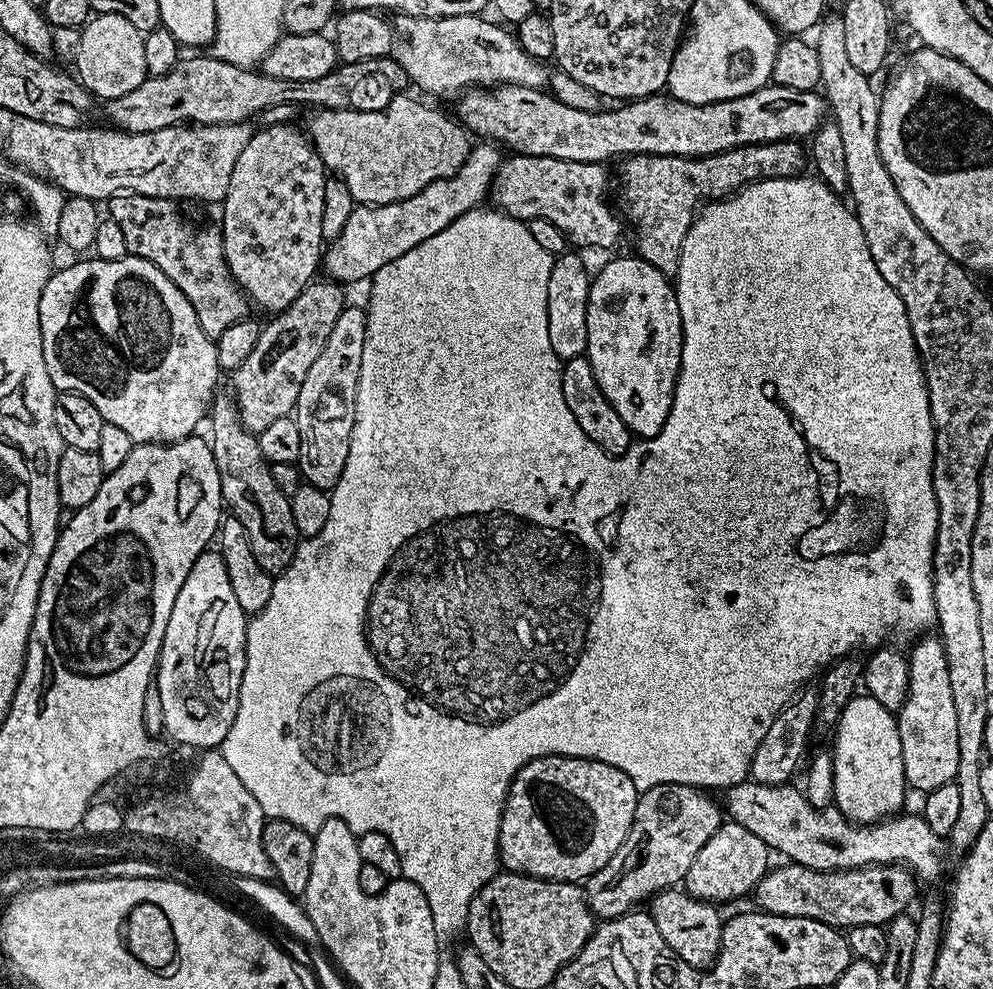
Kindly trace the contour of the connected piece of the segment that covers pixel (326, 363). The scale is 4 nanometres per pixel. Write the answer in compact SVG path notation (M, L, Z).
M346 306L342 314L338 314L338 322L334 322L334 330L330 330L330 338L326 338L326 346L322 346L322 354L314 358L314 366L310 366L309 372L306 373L306 382L302 382L302 390L298 390L298 402L294 415L302 437L302 454L298 467L305 484L331 490L342 478L342 470L346 470L346 458L350 458L350 438L354 430L356 395L358 394L358 374L362 366L362 346L366 342L367 325L368 313L363 307Z

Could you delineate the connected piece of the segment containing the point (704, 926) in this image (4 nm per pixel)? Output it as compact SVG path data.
M683 887L665 888L663 892L657 892L651 897L650 915L652 921L658 926L658 934L686 962L695 968L707 968L716 961L716 956L720 952L722 942L722 930L724 920L715 903L700 900L697 896L692 896Z

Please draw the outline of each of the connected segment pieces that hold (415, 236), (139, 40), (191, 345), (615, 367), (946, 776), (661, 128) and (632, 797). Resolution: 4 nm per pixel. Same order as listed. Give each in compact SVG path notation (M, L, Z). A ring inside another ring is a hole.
M480 142L468 153L466 162L453 176L430 182L418 194L402 202L389 204L362 204L353 207L342 234L327 245L322 256L322 268L331 279L351 286L355 280L367 281L382 266L402 258L406 250L414 250L426 238L434 238L446 226L460 221L462 214L471 208L479 208L489 199L492 190L492 179L500 168L502 152L495 143Z
M118 14L93 15L81 29L75 60L77 79L88 92L106 102L136 90L148 77L144 35Z
M127 254L116 261L104 261L97 258L80 258L77 264L68 264L64 269L53 271L48 277L46 286L40 291L40 301L38 302L38 318L40 319L40 333L42 334L42 354L46 358L46 374L50 374L50 382L60 392L77 392L82 394L82 398L90 398L94 402L94 407L98 409L98 414L102 414L105 424L113 424L126 430L130 438L136 444L159 444L161 442L171 442L174 440L185 440L186 437L193 435L200 424L200 419L207 417L210 412L210 405L217 395L216 383L220 380L220 356L216 353L217 341L208 336L202 330L202 326L196 317L194 306L148 260L141 256Z
M639 255L620 256L617 260L612 260L600 273L591 277L592 285L590 286L590 294L588 295L588 309L586 310L586 334L588 335L588 351L586 353L590 366L594 366L594 378L598 378L598 386L602 390L602 394L606 394L606 398L610 402L610 406L614 406L614 410L618 410L618 418L622 418L622 422L626 422L626 426L637 437L653 436L658 434L658 430L662 430L662 426L666 422L666 418L670 414L670 406L672 405L672 395L676 389L676 379L680 373L680 359L682 358L682 322L680 321L680 311L678 310L678 298L676 297L676 289L673 281L665 276L662 270L658 270L650 262L641 260Z
M935 635L927 636L920 638L925 640L918 641L908 656L910 666L908 697L898 713L904 778L907 787L917 788L920 794L927 794L938 786L953 783L958 774L958 717L954 711L954 697L950 695L950 670L946 670L946 650Z
M498 84L492 87L481 86L479 88L469 88L459 97L460 105L457 106L455 115L461 124L468 129L469 133L480 135L480 138L487 138L505 149L522 156L545 156L546 158L566 158L566 162L590 162L591 164L604 164L611 156L627 158L630 156L713 156L719 152L729 152L731 148L744 148L747 144L769 144L775 140L794 140L799 141L800 136L811 137L812 133L825 123L826 120L826 100L819 91L803 92L802 90L790 90L789 88L777 88L775 86L765 86L746 94L742 98L730 98L722 102L710 102L709 104L691 104L676 100L670 94L657 94L655 96L645 96L642 100L631 101L627 106L620 106L617 112L587 112L586 110L574 110L574 106L566 106L566 102L557 100L551 91L538 88L527 88L521 84Z
M577 756L534 758L530 762L526 762L526 766L517 770L516 777L513 778L512 785L508 788L508 796L504 800L504 813L500 815L500 863L507 871L520 872L524 876L537 876L539 880L587 881L588 877L594 875L598 870L602 870L602 866L606 866L606 862L610 862L610 858L614 858L618 846L622 846L622 842L634 822L637 799L638 793L631 778L614 766L606 766L606 762L587 760Z

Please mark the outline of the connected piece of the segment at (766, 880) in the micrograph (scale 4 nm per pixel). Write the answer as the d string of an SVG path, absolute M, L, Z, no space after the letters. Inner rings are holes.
M784 862L781 868L775 868L765 872L764 877L756 883L755 907L759 911L772 912L775 916L814 918L818 922L829 924L831 928L841 930L871 924L886 926L895 916L909 911L908 903L915 898L916 884L918 885L913 869L903 864L868 864L864 868L846 868L839 872L823 872L791 862Z

